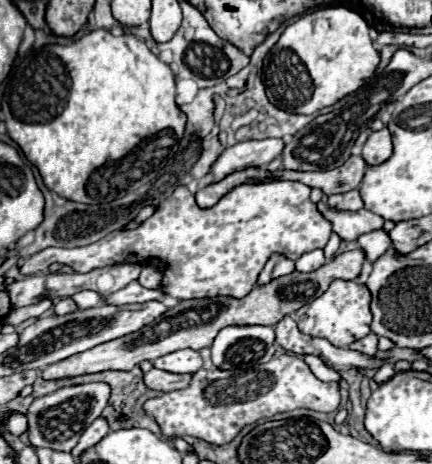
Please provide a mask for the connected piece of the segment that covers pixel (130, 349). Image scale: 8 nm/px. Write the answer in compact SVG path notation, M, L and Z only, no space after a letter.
M356 248L350 252L344 252L330 262L326 262L322 268L302 274L294 272L290 276L282 276L278 280L272 280L266 286L256 286L246 298L214 298L214 300L184 300L178 306L170 308L164 312L158 320L152 324L144 326L142 330L122 336L104 344L98 344L86 352L74 354L66 360L60 360L58 364L50 364L48 368L42 370L44 380L62 380L62 378L72 378L72 376L82 376L82 374L94 374L94 372L104 372L104 370L132 370L144 360L156 360L160 356L166 356L170 352L182 350L182 348L192 348L192 350L202 350L210 348L216 334L226 328L226 326L248 326L248 324L262 324L262 326L274 326L278 320L282 320L286 314L296 312L310 300L322 296L332 280L354 280L360 276L362 266L366 262L364 250Z

